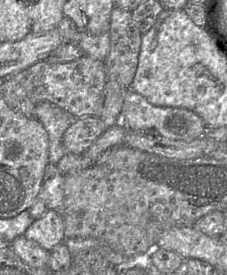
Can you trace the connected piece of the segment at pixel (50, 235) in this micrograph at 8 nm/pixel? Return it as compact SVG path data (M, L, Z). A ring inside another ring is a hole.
M49 210L42 217L34 219L24 233L27 239L51 251L57 244L65 241L64 222L61 213Z

